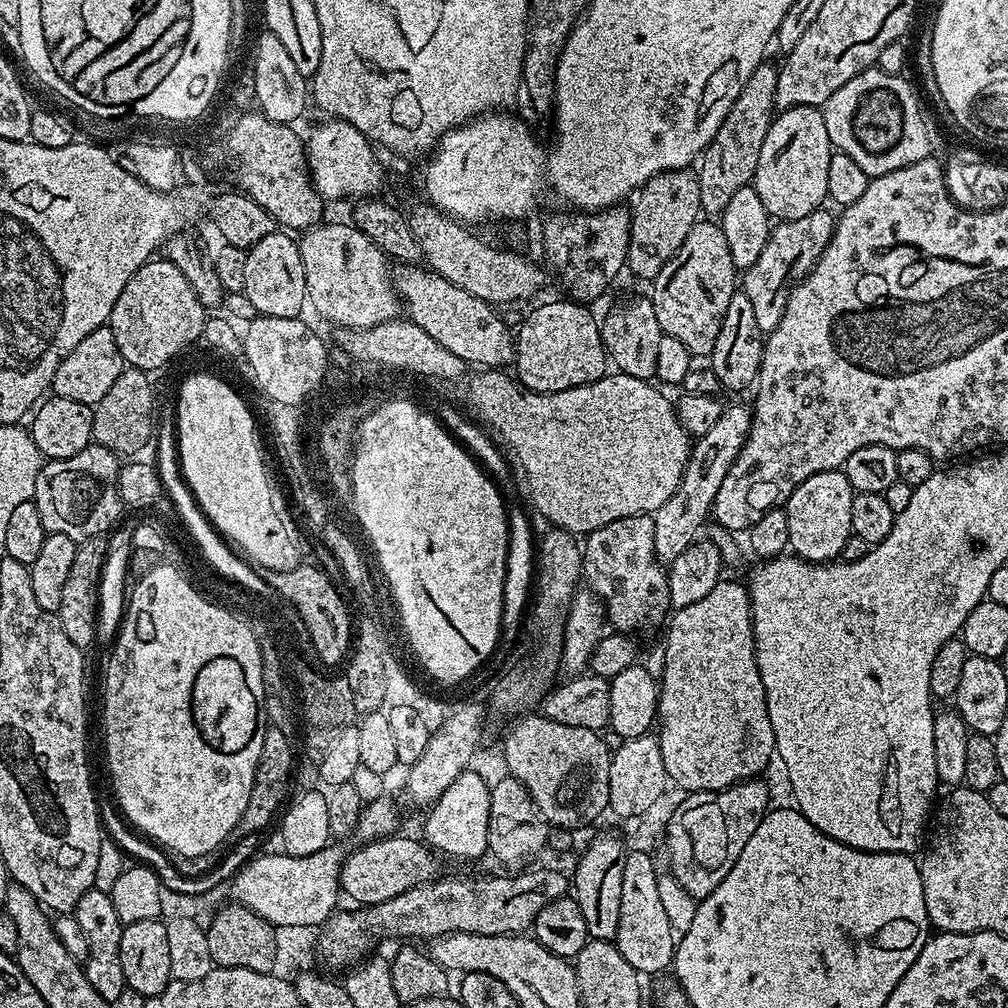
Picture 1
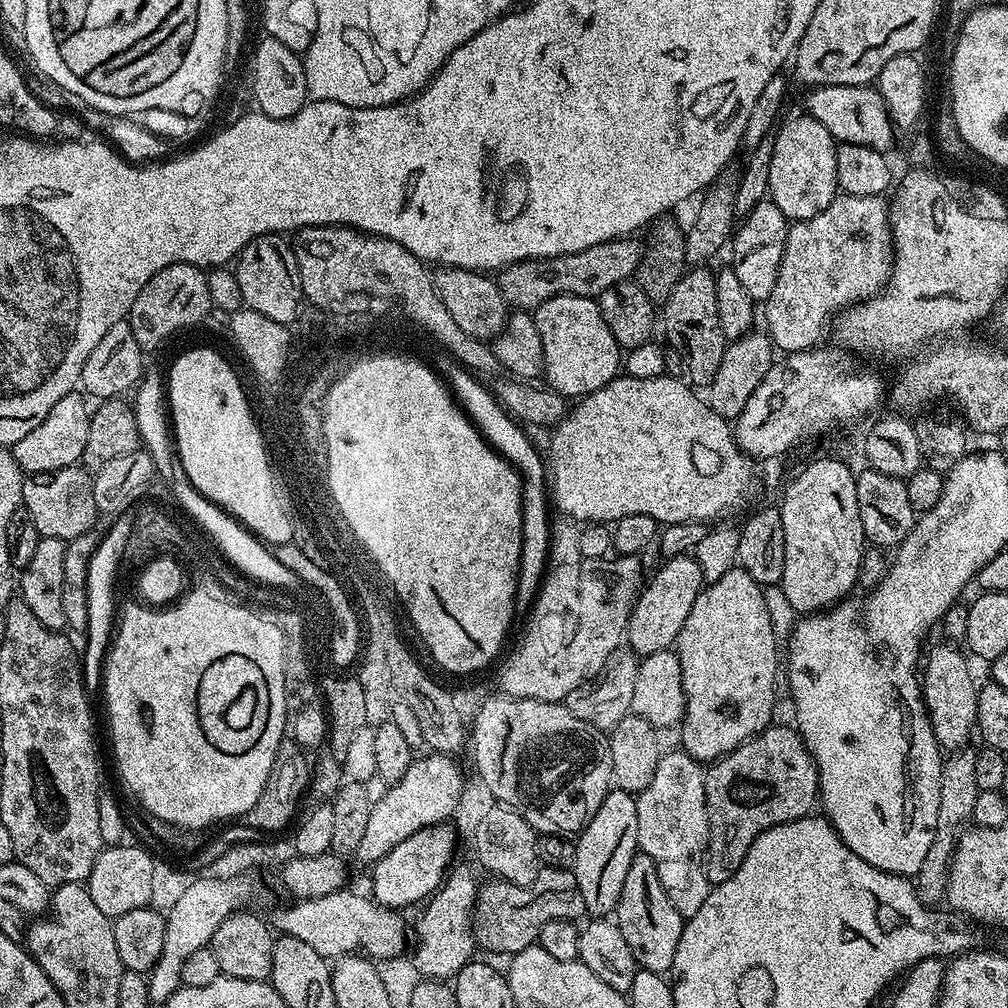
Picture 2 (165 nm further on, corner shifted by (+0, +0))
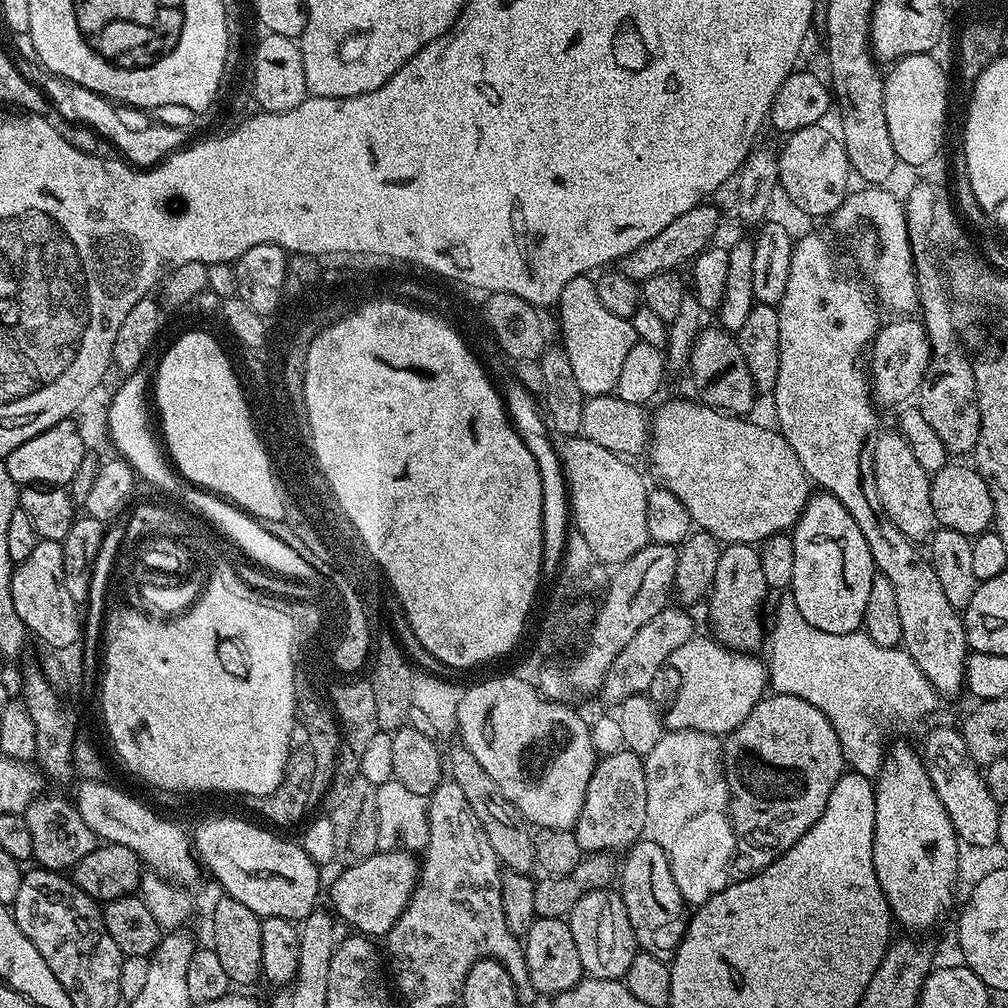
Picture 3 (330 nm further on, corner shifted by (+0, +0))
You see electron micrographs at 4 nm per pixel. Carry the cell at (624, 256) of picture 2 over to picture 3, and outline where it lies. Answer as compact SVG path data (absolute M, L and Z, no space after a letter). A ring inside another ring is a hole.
M705 202L686 210L679 218L674 218L662 234L654 234L650 242L642 242L638 250L626 254L618 262L618 270L631 280L643 282L659 272L674 272L683 269L689 262L696 259L705 248L713 243L716 231L720 228L720 212L712 205Z

